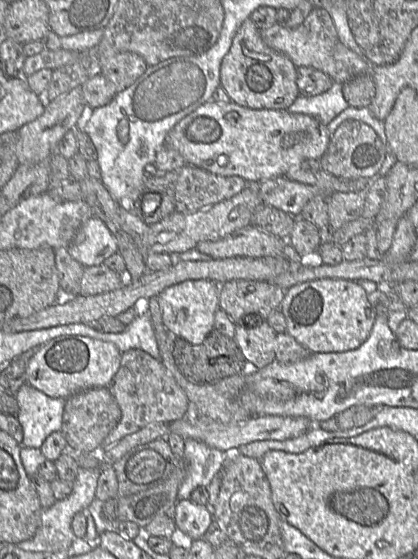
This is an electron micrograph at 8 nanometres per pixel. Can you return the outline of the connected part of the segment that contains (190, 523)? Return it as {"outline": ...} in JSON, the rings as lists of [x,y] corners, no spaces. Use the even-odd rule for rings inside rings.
{"outline":[[[190,499],[178,500],[172,511],[172,517],[177,534],[182,534],[191,540],[201,539],[214,521],[208,505],[197,505]]]}

